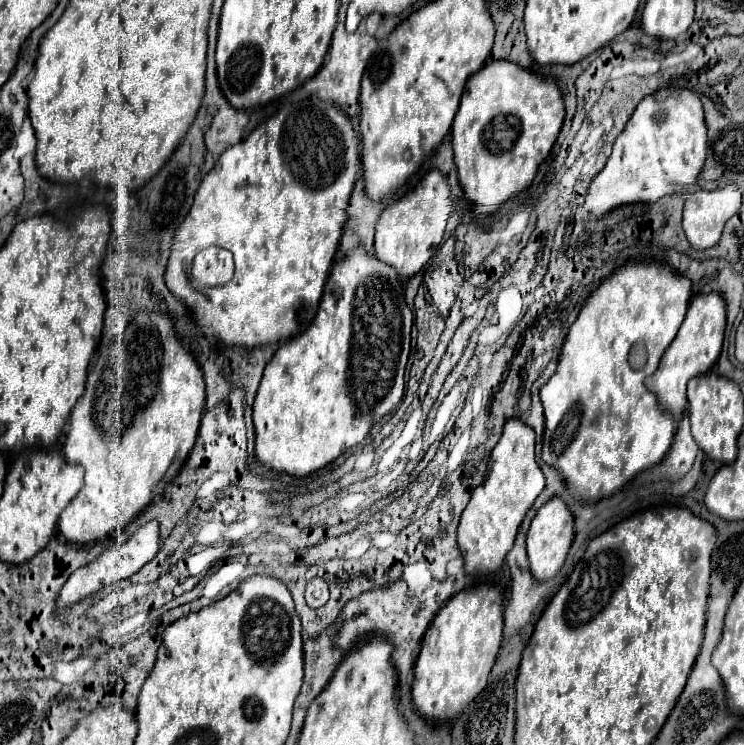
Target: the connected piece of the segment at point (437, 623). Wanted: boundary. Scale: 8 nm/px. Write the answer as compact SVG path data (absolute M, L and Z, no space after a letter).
M481 585L451 597L427 629L415 663L411 701L429 721L457 719L485 689L503 641L503 595L497 587Z

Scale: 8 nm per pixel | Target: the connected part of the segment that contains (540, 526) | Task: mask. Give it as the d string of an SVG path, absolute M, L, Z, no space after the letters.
M553 497L537 511L527 531L527 555L529 555L529 569L533 579L541 583L555 577L555 573L565 563L571 543L573 543L573 515L561 497Z

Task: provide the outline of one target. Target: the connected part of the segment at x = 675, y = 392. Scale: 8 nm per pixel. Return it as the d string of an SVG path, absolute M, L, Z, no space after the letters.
M707 293L697 295L687 311L685 321L679 327L677 337L669 345L669 349L663 353L661 363L657 371L647 379L647 387L655 393L657 403L663 411L681 417L687 409L687 395L685 387L687 381L695 375L707 373L715 361L719 359L719 353L723 349L723 337L725 337L725 301L719 293Z

